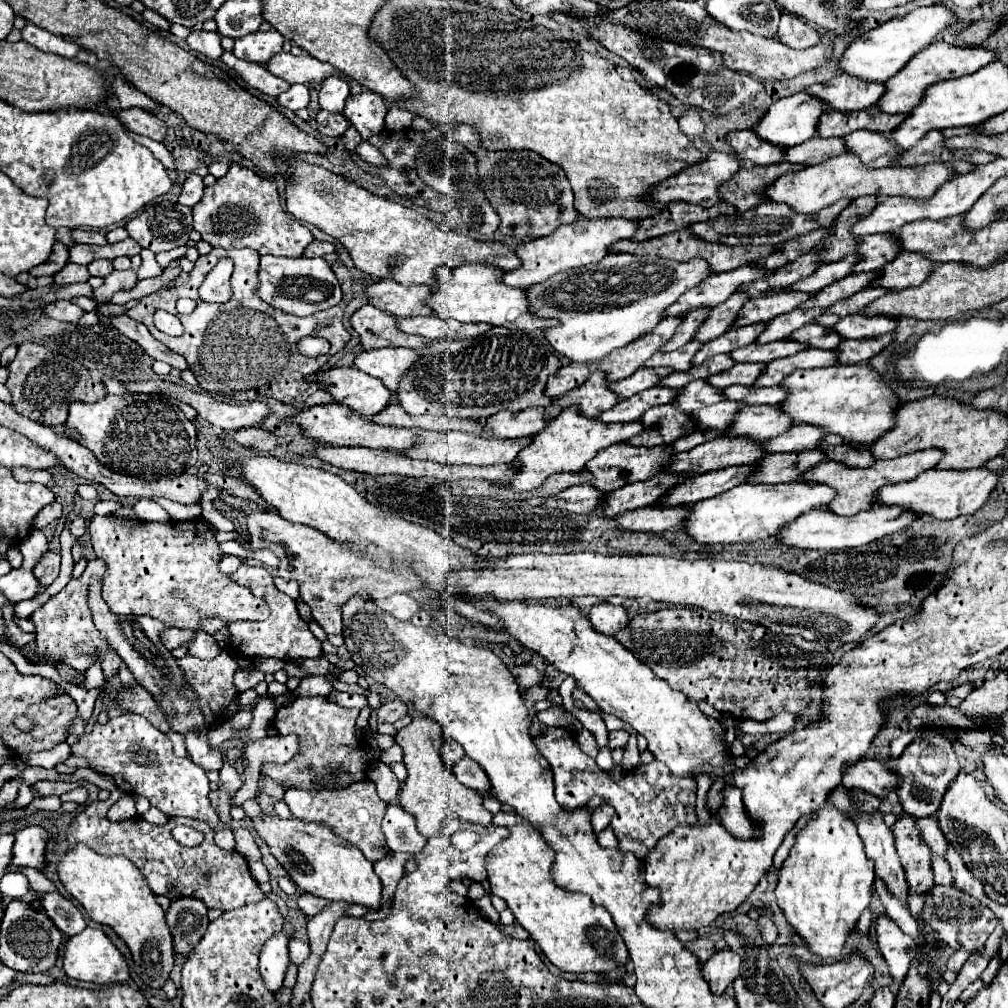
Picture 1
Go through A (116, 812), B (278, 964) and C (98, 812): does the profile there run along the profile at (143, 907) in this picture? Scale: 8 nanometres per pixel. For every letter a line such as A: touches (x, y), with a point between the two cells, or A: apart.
A: apart
B: apart
C: touches (121, 855)

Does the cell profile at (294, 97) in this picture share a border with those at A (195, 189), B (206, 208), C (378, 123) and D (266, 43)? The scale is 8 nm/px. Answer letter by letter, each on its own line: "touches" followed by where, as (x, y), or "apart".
A: apart
B: apart
C: apart
D: apart

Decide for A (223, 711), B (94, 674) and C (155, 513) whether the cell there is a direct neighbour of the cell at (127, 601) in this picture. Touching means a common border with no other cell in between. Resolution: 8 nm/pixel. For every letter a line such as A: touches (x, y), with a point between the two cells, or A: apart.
A: touches (204, 658)
B: apart
C: touches (153, 521)

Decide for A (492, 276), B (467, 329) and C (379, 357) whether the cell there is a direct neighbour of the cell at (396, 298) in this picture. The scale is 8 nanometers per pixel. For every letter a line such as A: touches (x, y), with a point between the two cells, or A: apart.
A: touches (426, 299)
B: touches (414, 316)
C: apart

